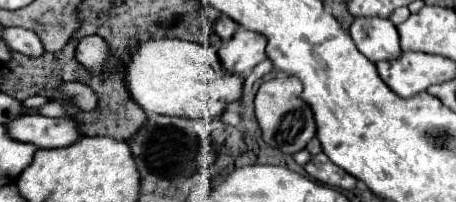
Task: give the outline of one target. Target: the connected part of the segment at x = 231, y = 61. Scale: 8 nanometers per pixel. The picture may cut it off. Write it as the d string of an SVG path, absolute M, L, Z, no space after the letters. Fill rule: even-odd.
M240 27L232 39L222 43L218 55L228 71L246 75L268 57L266 55L266 37Z

